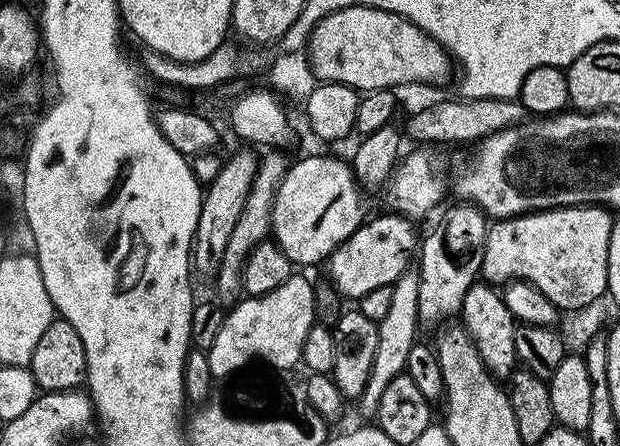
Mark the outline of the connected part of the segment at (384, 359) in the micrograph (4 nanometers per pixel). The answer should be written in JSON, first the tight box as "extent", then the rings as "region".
{"extent":[356,271,420,419],"region":[[[407,271],[391,286],[392,300],[384,319],[378,322],[378,348],[375,351],[374,364],[363,393],[357,398],[356,405],[364,419],[373,418],[378,411],[381,397],[390,381],[403,374],[406,358],[411,347],[416,344],[416,331],[420,329],[418,320],[418,289],[420,279],[417,272]]]}

